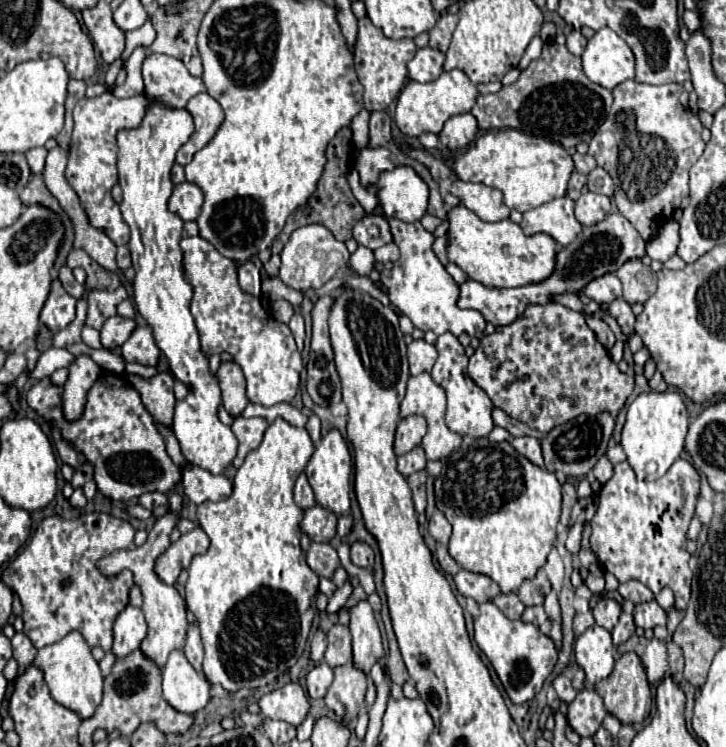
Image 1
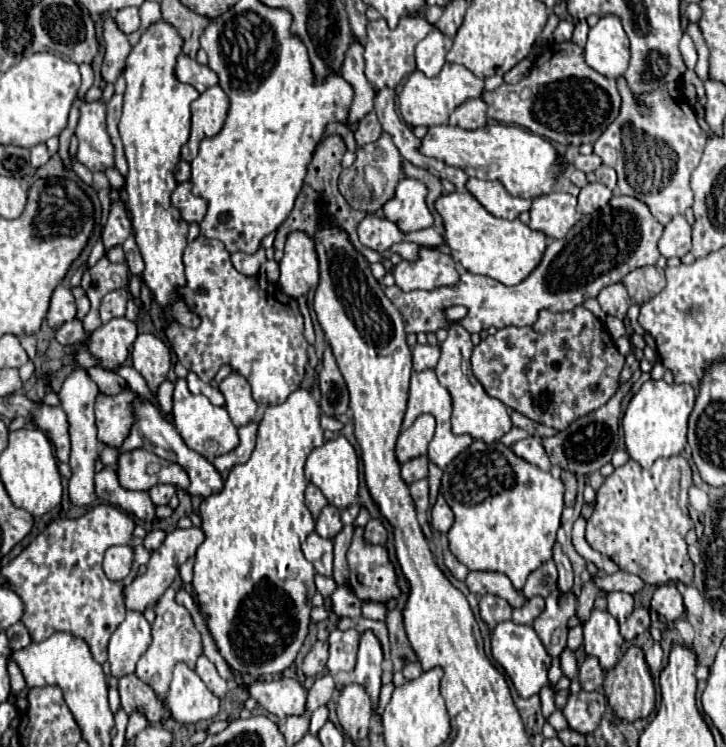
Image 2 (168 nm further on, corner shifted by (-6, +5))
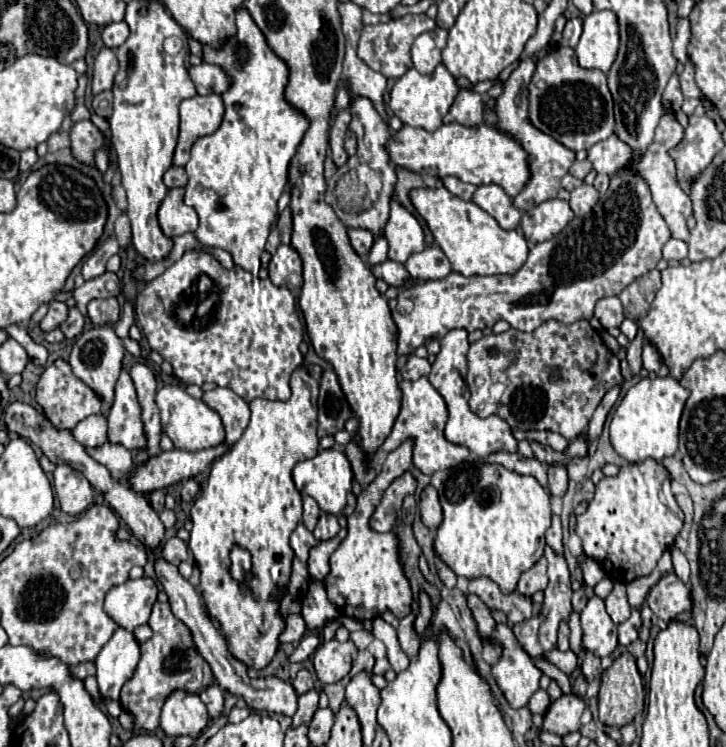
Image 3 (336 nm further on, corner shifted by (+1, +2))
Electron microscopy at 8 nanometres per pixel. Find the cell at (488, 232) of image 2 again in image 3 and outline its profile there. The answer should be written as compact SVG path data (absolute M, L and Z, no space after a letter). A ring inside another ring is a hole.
M418 188L410 194L418 214L426 220L436 244L446 254L454 272L462 276L512 276L528 258L528 242L516 230L504 230L474 202L460 200L442 188Z

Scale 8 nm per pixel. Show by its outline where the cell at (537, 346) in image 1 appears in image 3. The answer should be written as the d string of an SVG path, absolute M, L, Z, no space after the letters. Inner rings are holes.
M548 320L544 322L540 328L536 328L534 332L516 332L514 328L502 332L502 334L490 334L490 336L484 336L480 338L478 342L470 344L470 350L468 350L468 376L466 376L466 382L468 382L468 388L472 392L472 398L470 398L470 408L478 414L478 416L490 416L490 414L496 414L500 418L504 418L510 428L520 428L520 430L550 430L550 432L558 432L562 434L566 440L574 440L574 436L578 436L580 432L586 430L596 406L600 404L600 400L604 398L604 394L614 386L614 384L620 384L624 378L620 374L620 360L616 354L610 352L610 348L604 344L602 336L588 324L588 320L578 320L576 324L560 324L558 320ZM498 386L498 394L492 396L492 388Z

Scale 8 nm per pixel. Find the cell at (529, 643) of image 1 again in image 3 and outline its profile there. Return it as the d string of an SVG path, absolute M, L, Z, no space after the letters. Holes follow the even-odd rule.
M498 624L492 632L492 638L502 644L502 656L492 666L492 676L496 678L510 706L522 708L528 704L530 696L540 688L542 672L534 666L532 658L518 642L510 626Z

